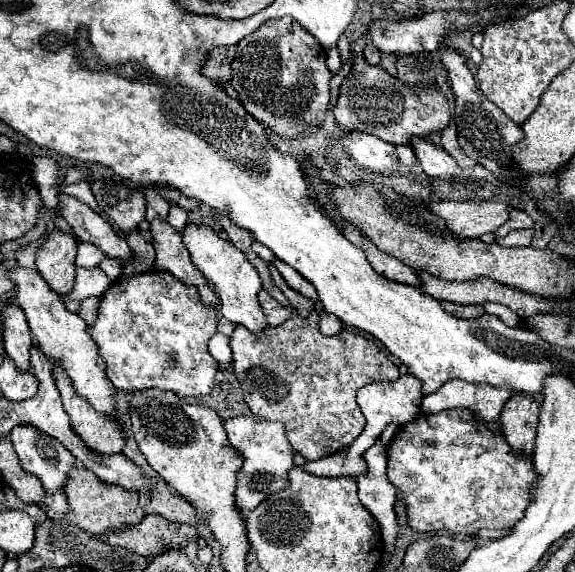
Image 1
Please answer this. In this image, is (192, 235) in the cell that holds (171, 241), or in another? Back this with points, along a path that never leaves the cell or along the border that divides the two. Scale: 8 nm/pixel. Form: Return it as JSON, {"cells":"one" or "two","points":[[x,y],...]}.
{"cells":"two","points":[[181,233],[183,244],[189,250],[193,264],[197,265],[198,271],[203,273],[203,276],[208,280],[208,285],[212,288]]}

